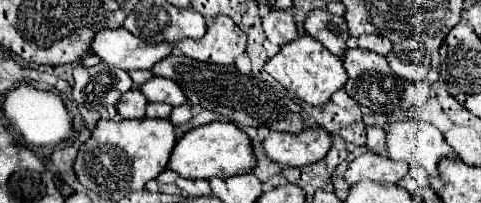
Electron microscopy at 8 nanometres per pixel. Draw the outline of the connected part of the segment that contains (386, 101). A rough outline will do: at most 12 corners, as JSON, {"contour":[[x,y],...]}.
{"contour":[[348,49],[344,91],[394,115],[430,99],[426,81],[394,77],[384,55]]}

